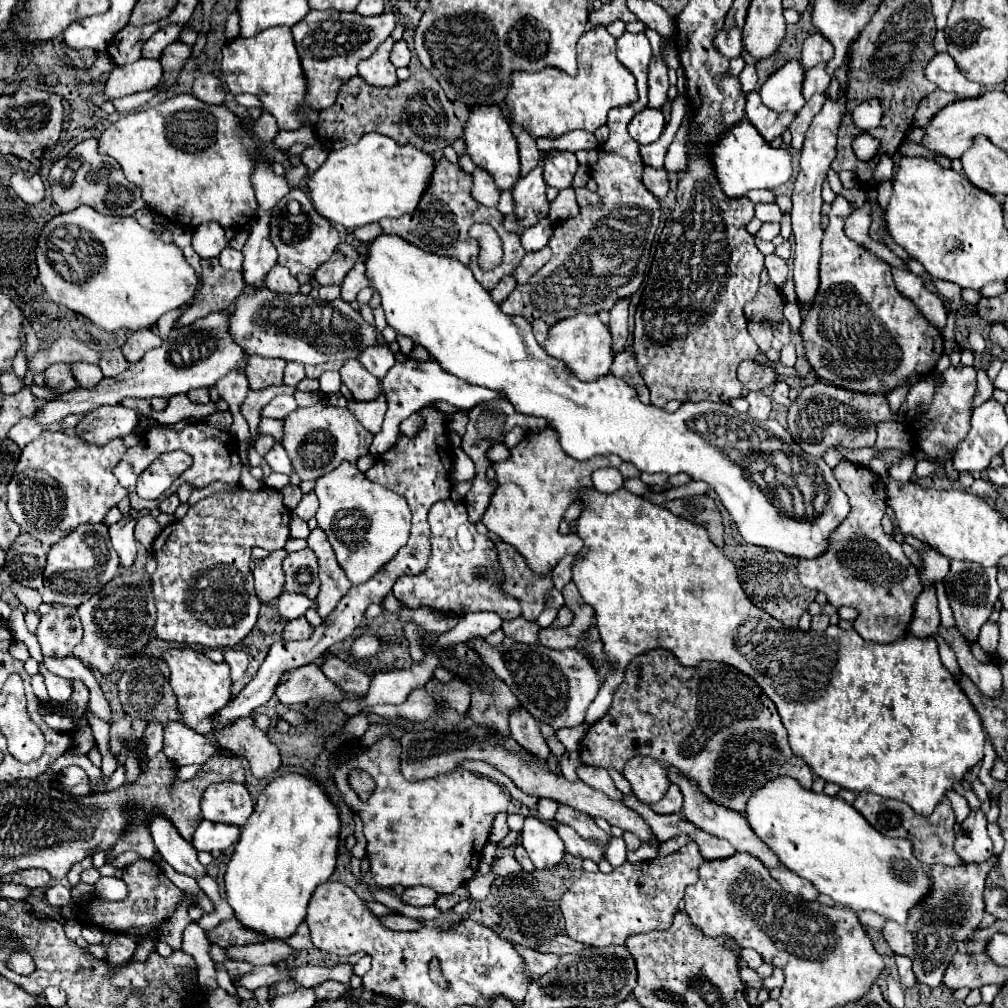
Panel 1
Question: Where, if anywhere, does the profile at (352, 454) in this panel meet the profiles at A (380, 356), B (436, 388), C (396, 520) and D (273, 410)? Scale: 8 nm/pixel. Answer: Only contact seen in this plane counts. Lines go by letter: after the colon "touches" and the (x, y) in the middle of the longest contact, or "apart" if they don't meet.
A: apart
B: touches (371, 443)
C: touches (345, 460)
D: touches (290, 413)

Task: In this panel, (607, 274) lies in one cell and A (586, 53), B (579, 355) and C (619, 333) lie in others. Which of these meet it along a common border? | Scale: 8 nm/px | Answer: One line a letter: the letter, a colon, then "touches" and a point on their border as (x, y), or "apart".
A: touches (632, 74)
B: touches (573, 315)
C: touches (617, 301)

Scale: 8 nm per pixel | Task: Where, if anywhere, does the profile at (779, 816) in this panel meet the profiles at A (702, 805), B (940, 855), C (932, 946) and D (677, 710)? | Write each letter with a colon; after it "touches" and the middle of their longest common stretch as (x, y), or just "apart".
A: touches (764, 841)
B: touches (890, 835)
C: touches (918, 905)
D: touches (774, 779)

